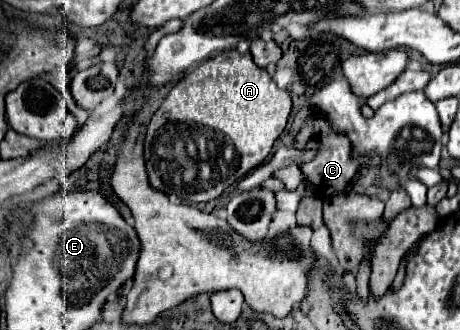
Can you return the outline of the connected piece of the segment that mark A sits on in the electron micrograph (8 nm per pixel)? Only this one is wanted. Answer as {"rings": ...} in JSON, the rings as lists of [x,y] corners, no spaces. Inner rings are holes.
{"rings":[[[255,40],[251,54],[223,50],[189,70],[169,90],[145,134],[145,146],[153,146],[151,158],[147,158],[153,188],[185,204],[209,202],[265,162],[291,112],[289,92],[277,88],[265,70],[267,64],[279,62],[279,58],[277,42]],[[183,150],[187,162],[181,164],[179,152],[183,154]]]}

